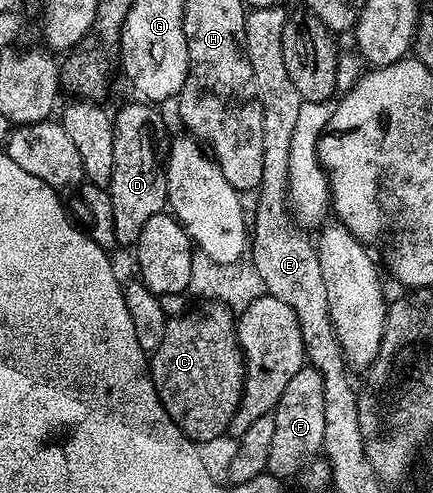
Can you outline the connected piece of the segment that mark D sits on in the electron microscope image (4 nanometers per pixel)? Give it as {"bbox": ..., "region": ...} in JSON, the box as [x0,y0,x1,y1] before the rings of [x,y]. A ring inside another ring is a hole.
{"bbox":[108,100,169,246],"region":[[[144,100],[129,101],[113,117],[113,178],[108,191],[115,223],[117,245],[136,246],[139,231],[151,215],[166,212],[169,184],[165,178],[163,157],[157,154],[157,113]]]}

